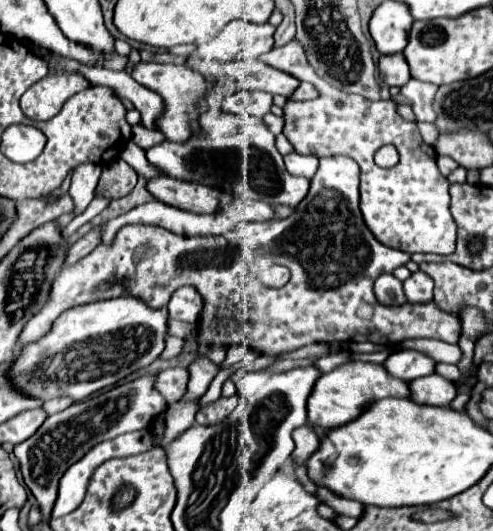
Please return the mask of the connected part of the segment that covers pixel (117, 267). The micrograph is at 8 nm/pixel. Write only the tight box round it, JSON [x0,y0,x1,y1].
[17,157,461,355]

